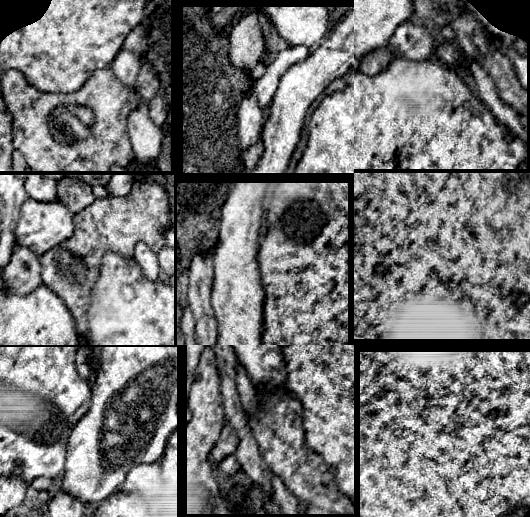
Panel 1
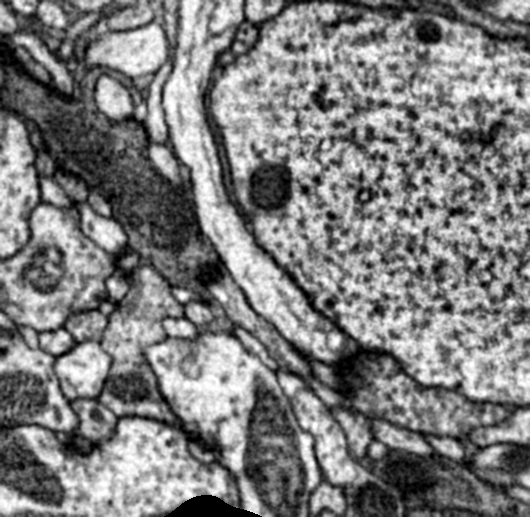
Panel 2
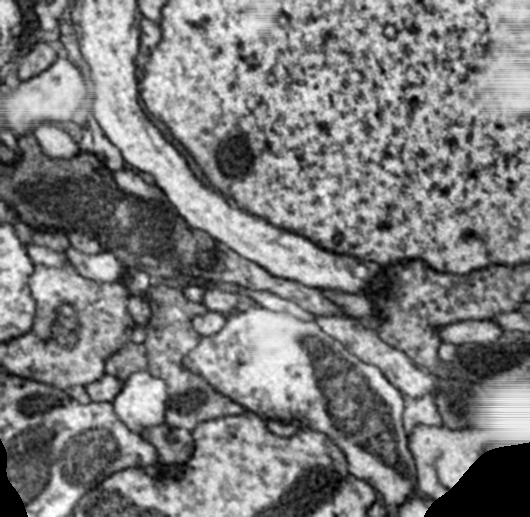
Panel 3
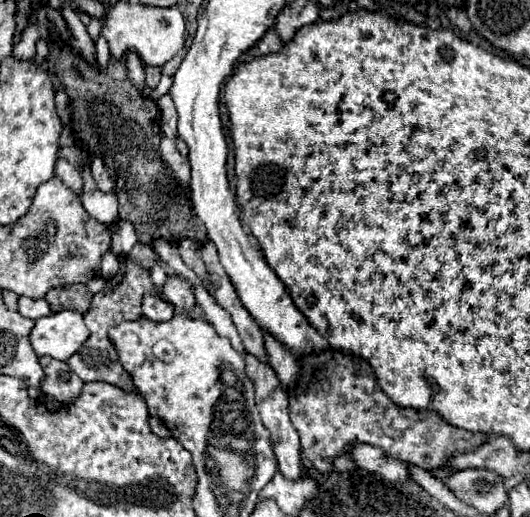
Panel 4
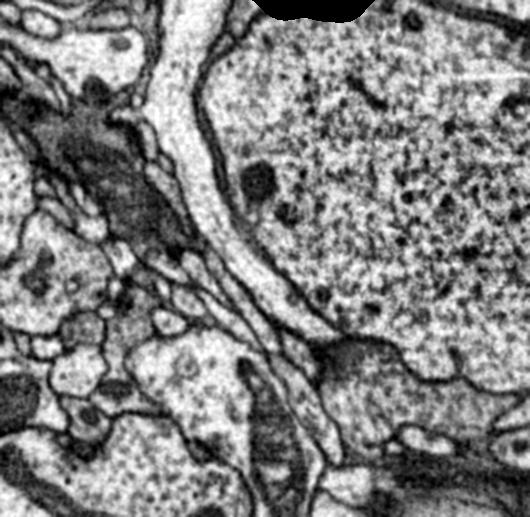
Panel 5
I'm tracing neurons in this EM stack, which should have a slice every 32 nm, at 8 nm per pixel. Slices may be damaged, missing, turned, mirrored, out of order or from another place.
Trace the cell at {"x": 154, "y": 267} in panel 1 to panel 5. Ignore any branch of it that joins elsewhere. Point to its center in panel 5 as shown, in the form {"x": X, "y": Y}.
{"x": 168, "y": 323}

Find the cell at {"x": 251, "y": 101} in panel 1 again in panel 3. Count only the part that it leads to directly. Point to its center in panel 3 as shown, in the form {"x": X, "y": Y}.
{"x": 129, "y": 180}

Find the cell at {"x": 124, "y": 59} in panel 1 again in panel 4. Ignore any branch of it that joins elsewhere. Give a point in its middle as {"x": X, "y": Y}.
{"x": 71, "y": 176}

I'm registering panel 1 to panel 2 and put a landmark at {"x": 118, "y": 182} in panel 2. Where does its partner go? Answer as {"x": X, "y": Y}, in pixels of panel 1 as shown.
{"x": 198, "y": 111}

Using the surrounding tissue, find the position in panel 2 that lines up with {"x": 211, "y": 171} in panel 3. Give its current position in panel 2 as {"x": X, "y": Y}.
{"x": 243, "y": 189}

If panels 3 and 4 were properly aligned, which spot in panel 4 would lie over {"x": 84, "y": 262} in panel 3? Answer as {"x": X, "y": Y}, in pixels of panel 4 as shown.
{"x": 92, "y": 196}

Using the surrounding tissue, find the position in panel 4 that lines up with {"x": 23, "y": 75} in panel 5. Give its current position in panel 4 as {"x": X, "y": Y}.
{"x": 75, "y": 32}

